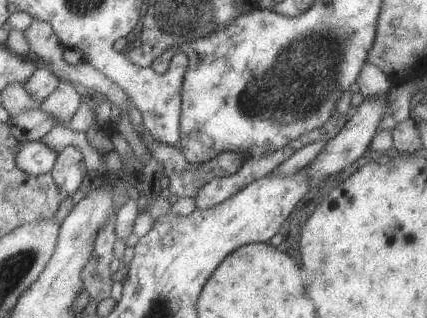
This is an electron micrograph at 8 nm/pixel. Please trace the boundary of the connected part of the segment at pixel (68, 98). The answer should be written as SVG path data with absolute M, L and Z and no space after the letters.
M62 81L62 86L42 103L42 110L49 112L58 120L58 126L66 126L71 129L70 120L74 118L76 110L82 104L81 89L70 81Z

